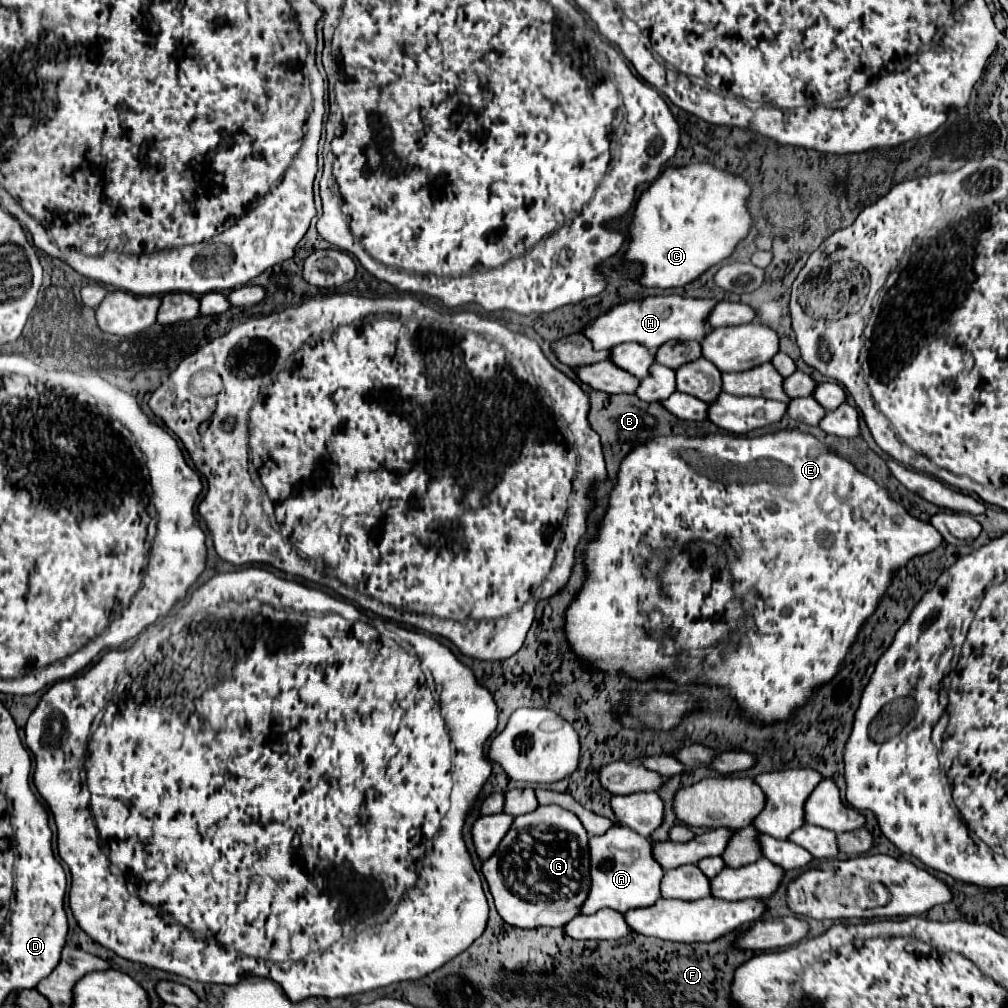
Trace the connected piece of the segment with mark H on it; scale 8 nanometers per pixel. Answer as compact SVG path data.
M654 295L640 301L626 301L620 305L614 305L606 313L592 319L582 333L592 341L594 349L612 349L620 343L640 343L650 353L656 353L656 349L664 341L688 341L696 339L700 341L706 331L706 317L714 309L716 299L692 299L692 297L680 297L680 295Z

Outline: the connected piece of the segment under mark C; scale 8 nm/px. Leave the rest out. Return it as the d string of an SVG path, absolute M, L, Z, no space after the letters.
M694 163L686 167L668 167L638 199L634 219L628 227L630 247L626 259L644 265L644 275L640 283L646 287L682 287L702 275L708 267L730 257L738 245L748 235L752 217L748 213L748 183L732 173L726 173L710 163Z

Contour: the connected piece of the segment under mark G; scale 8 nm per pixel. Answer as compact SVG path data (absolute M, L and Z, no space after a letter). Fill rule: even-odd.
M558 805L538 807L536 811L514 819L510 831L504 835L494 855L486 863L482 863L482 873L488 881L496 911L508 925L520 929L534 929L540 925L564 927L572 917L580 913L580 905L588 897L588 833L572 811L566 811Z

